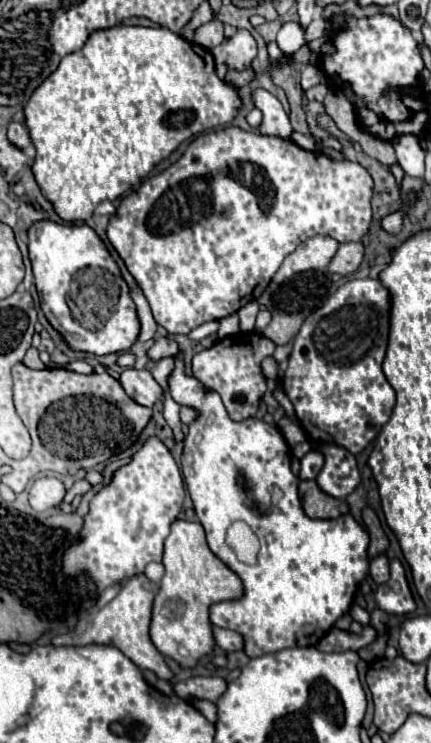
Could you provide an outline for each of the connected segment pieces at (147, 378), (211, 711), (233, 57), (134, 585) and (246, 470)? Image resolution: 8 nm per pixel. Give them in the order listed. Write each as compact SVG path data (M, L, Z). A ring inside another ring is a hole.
M125 369L119 377L125 393L139 405L153 407L157 399L163 399L161 385L153 379L149 369Z
M197 701L197 703L193 703L211 723L217 719L217 709L215 709L215 705L211 703L211 701Z
M237 29L237 33L229 41L223 41L211 53L215 57L215 63L227 63L229 69L239 71L251 65L257 55L257 45L247 29Z
M135 575L123 585L119 595L111 603L107 603L97 613L89 613L85 617L85 621L81 621L73 631L53 636L51 643L55 647L81 647L81 645L93 645L93 643L113 645L121 653L125 653L125 657L129 657L139 669L149 669L149 671L157 673L159 679L169 681L171 679L169 667L165 665L163 655L155 649L155 645L149 639L151 607L153 607L153 599L155 599L157 591L159 591L157 583L149 581L145 575Z
M181 351L175 355L175 369L171 371L167 383L171 397L179 405L189 405L199 411L197 421L189 425L181 457L181 471L195 505L195 515L205 529L209 549L225 565L229 565L229 569L237 573L245 585L245 595L241 599L213 605L211 623L215 627L241 633L245 637L245 653L249 657L259 657L289 647L317 645L317 641L329 633L339 615L345 615L351 609L357 579L363 581L369 573L369 533L351 515L341 515L337 519L309 519L301 509L299 477L291 471L291 453L281 431L253 417L241 423L233 421L215 391L205 391L195 377L185 375ZM233 521L245 521L261 539L261 555L257 565L239 563L233 557L233 551L225 545L225 533Z

